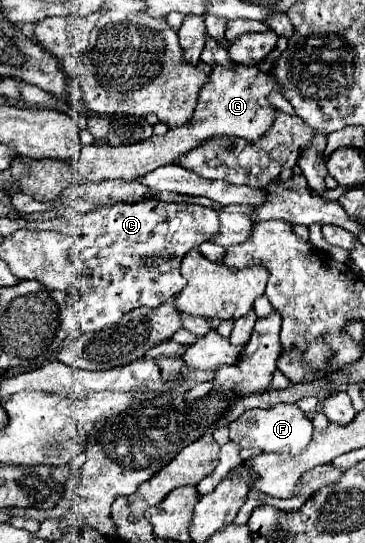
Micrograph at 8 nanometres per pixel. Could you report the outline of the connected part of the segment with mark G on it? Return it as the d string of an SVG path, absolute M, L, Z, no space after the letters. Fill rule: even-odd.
M214 64L210 72L210 82L200 90L194 116L188 124L176 130L168 130L164 136L154 134L152 138L138 144L130 144L130 146L116 146L116 148L84 146L80 160L74 164L74 170L70 162L62 162L62 160L32 162L30 176L26 176L24 182L18 182L16 188L18 192L32 196L34 200L48 202L48 200L56 200L62 194L62 190L72 182L102 182L102 180L116 180L116 178L124 182L134 182L140 176L160 166L176 164L182 154L204 144L208 138L238 136L238 138L244 138L246 142L256 142L268 130L272 130L272 122L278 112L268 102L270 92L282 92L280 84L276 82L276 78L260 72L256 66L236 64L234 70L228 70Z

